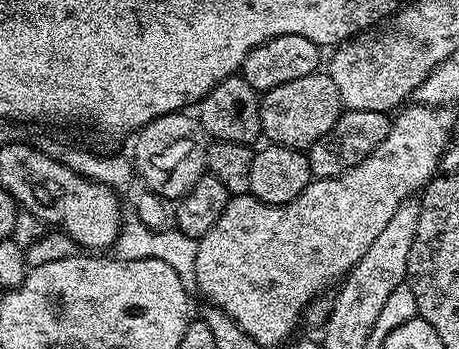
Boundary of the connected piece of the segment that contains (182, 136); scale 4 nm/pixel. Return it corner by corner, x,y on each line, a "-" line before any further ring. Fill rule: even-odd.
175,111
158,117
141,127
136,139
134,154
134,171
139,182
158,193
163,199
179,201
190,194
196,184
206,173
208,162
206,153
210,142
204,127
195,114

